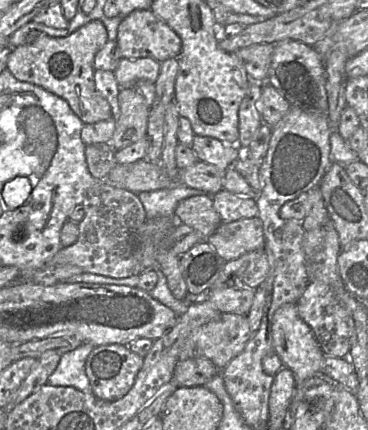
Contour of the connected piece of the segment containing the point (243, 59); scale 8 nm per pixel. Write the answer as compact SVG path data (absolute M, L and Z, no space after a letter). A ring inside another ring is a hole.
M252 44L234 52L248 76L263 84L267 82L274 44Z

